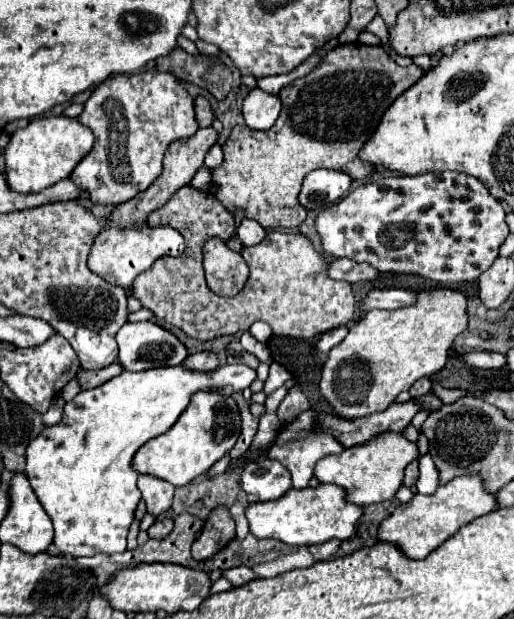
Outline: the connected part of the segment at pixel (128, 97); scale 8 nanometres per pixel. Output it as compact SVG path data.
M138 72L138 74L124 74L112 76L100 84L94 94L84 102L82 114L76 118L80 124L88 126L94 132L94 146L90 156L84 156L70 174L70 180L88 192L88 198L94 204L122 204L132 196L144 192L160 174L162 174L162 160L164 152L174 140L190 138L198 130L198 122L194 116L194 98L188 94L184 84L170 72Z

